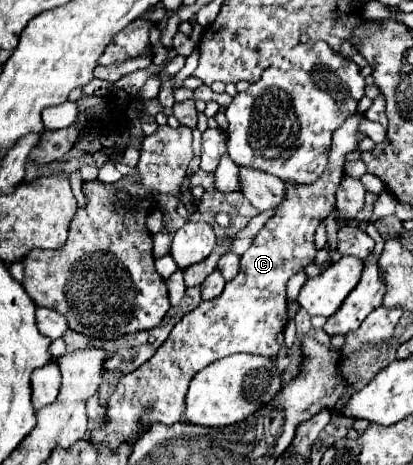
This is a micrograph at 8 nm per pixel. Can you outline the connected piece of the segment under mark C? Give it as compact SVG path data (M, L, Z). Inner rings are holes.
M355 113L351 119L347 119L347 123L343 123L339 131L335 131L329 163L315 183L285 183L283 201L275 209L273 217L269 217L263 229L257 233L253 245L241 255L241 271L233 281L225 285L223 293L217 299L201 301L193 311L185 313L183 319L179 319L173 327L167 341L157 349L157 353L139 369L119 379L113 395L107 401L111 417L107 425L99 425L97 431L91 433L91 441L111 447L119 447L121 443L135 443L135 437L143 433L137 423L143 407L153 407L153 423L177 423L185 411L189 381L197 371L217 359L233 353L269 357L277 355L277 335L287 325L287 281L307 265L313 265L317 251L313 243L315 231L335 205L335 191L345 175L345 157L357 149L359 141L365 137L365 133L359 131L363 119L363 113Z

